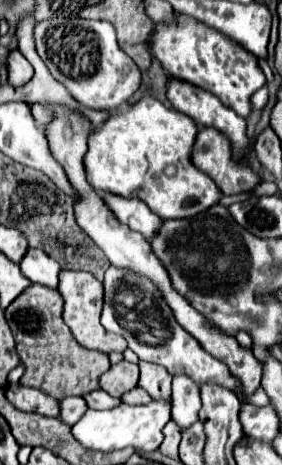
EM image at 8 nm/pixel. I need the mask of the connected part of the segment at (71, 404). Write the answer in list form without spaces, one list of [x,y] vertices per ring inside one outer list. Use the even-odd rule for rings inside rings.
[[[82,396],[64,398],[60,402],[60,418],[62,418],[62,422],[66,422],[70,426],[76,424],[84,416],[86,410],[88,410],[88,406],[86,406],[86,400]]]

